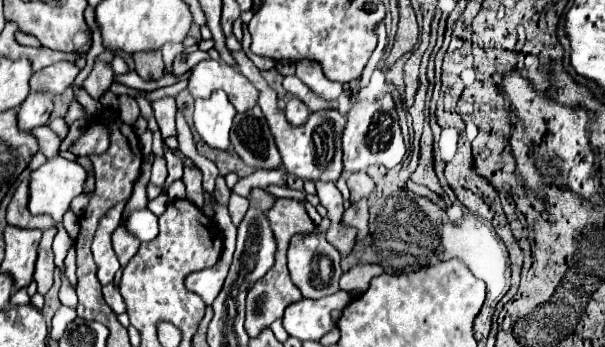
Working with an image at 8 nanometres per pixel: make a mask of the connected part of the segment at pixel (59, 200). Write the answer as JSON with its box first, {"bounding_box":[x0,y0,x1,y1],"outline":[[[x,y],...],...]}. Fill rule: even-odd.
{"bounding_box":[28,156,86,309],"outline":[[[56,156],[52,160],[46,160],[38,170],[34,170],[30,174],[30,184],[28,184],[28,210],[32,214],[48,214],[48,216],[52,216],[52,220],[56,224],[58,232],[54,238],[52,249],[54,252],[54,263],[61,270],[62,274],[62,285],[58,295],[63,305],[74,309],[77,307],[77,295],[65,276],[64,266],[64,259],[68,253],[68,248],[73,244],[73,240],[63,228],[62,218],[66,214],[72,198],[82,194],[84,180],[86,180],[84,166],[80,166],[78,162],[70,162],[70,160],[62,158],[62,156]]]}

